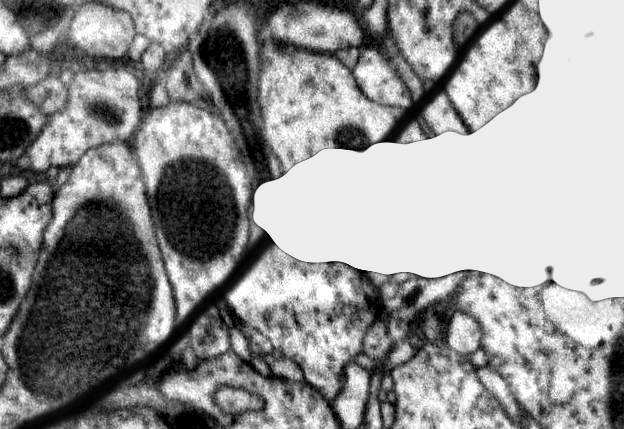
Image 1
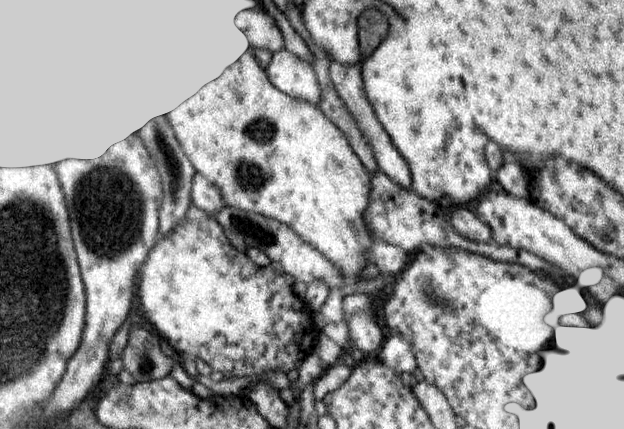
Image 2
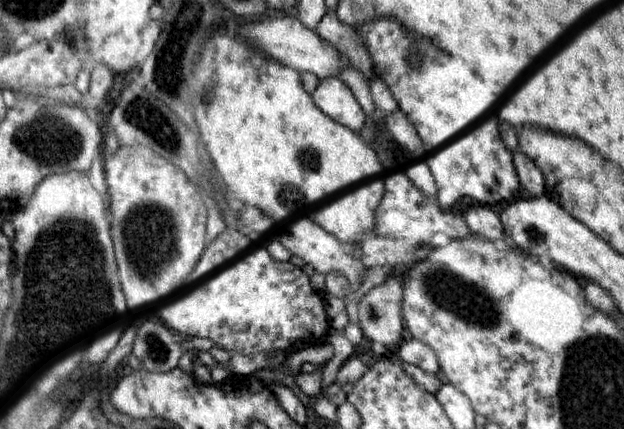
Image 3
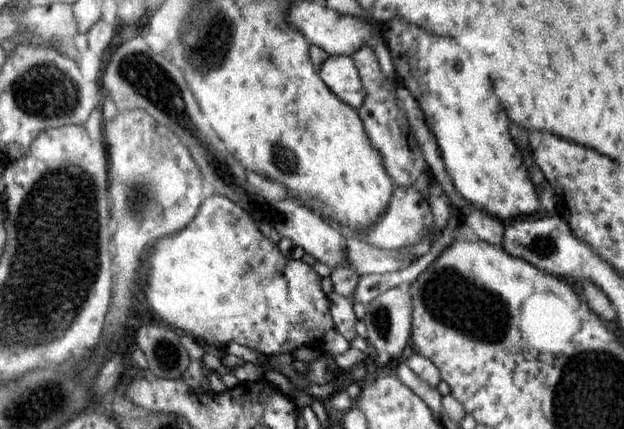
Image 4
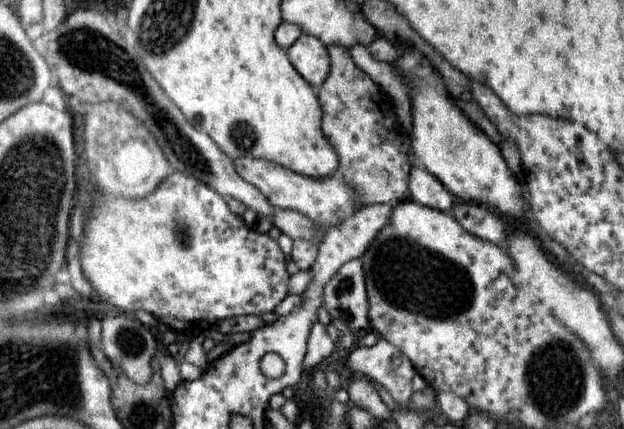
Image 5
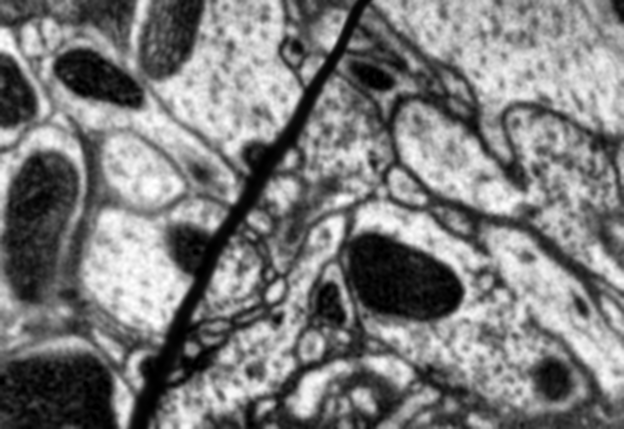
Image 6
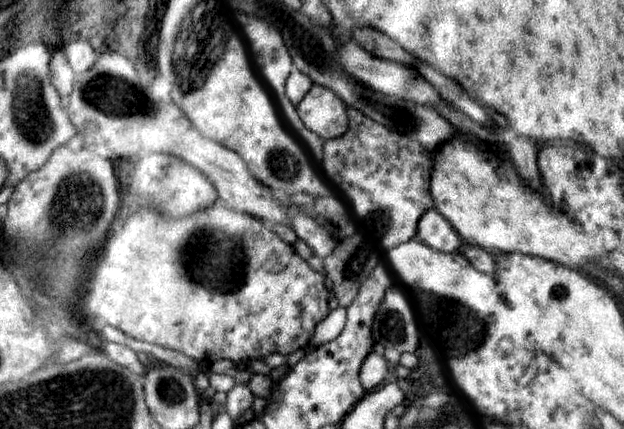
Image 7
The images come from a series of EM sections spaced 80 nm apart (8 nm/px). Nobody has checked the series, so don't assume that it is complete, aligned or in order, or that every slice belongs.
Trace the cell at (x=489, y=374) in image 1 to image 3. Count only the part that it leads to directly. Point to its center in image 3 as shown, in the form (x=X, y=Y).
(x=456, y=405)

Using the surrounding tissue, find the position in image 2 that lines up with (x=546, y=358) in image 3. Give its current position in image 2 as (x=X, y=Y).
(x=520, y=357)

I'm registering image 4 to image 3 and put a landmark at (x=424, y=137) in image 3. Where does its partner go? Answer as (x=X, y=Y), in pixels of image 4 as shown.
(x=425, y=116)

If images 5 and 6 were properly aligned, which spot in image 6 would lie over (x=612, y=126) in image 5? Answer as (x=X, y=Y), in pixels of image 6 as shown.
(x=598, y=120)

